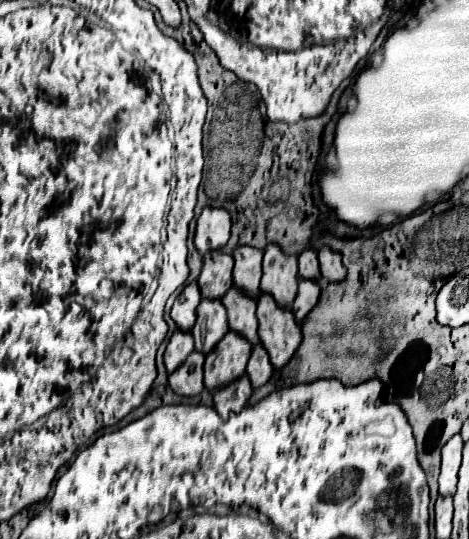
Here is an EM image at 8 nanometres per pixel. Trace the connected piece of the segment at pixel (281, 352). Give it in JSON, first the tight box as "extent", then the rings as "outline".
{"extent":[256,294,302,370],"outline":[[[268,294],[258,298],[256,316],[260,322],[258,336],[270,356],[270,364],[274,370],[282,370],[302,342],[300,326],[296,324],[292,310],[278,308],[276,300]]]}

